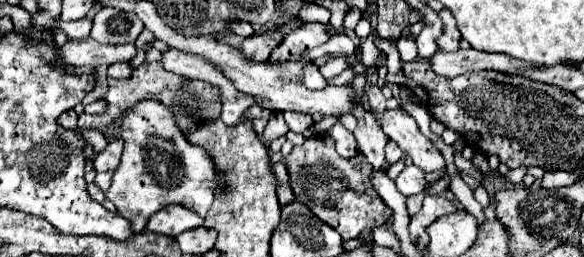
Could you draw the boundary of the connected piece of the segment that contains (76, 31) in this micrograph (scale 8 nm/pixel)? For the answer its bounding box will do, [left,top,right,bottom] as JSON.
[57,17,92,40]

